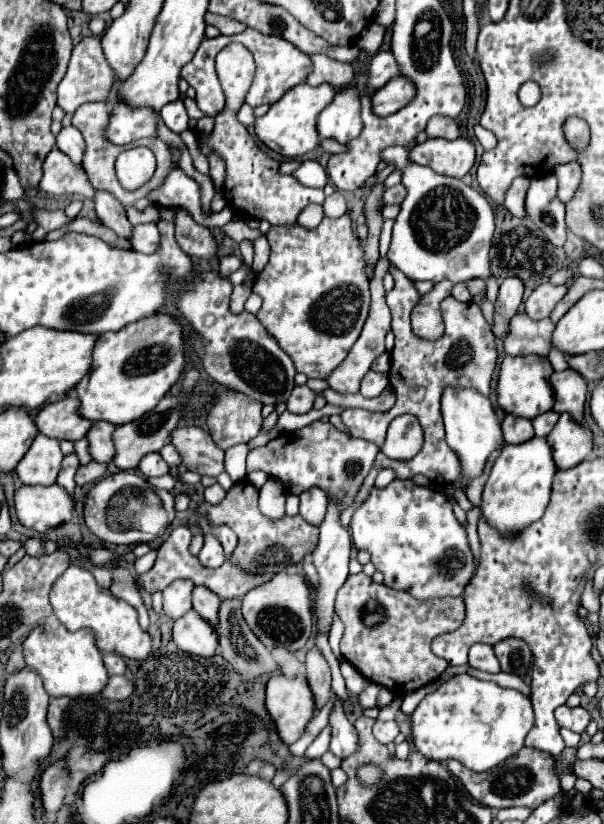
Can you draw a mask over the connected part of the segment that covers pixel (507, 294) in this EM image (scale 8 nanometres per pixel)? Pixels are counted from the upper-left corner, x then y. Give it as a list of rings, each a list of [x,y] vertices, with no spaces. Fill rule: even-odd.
[[[509,276],[499,286],[499,296],[495,304],[495,324],[493,334],[499,338],[505,338],[507,334],[507,320],[517,314],[517,308],[523,300],[523,280]]]

